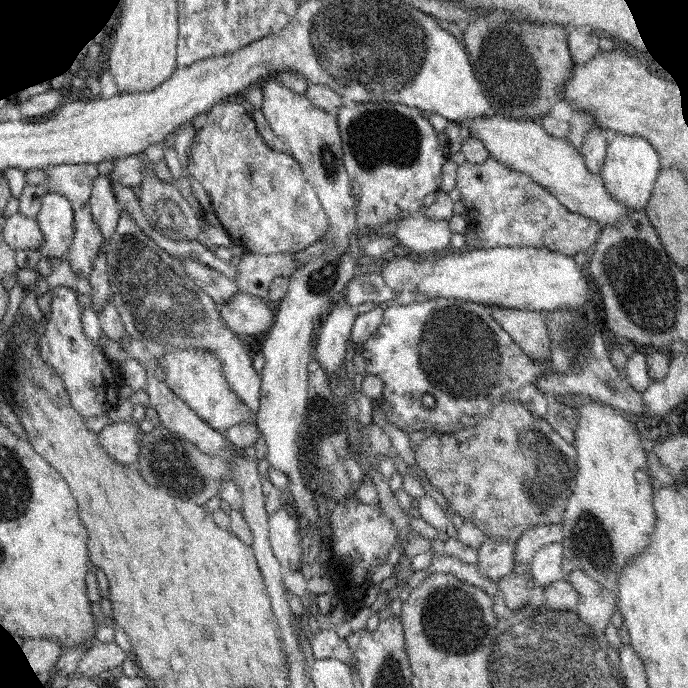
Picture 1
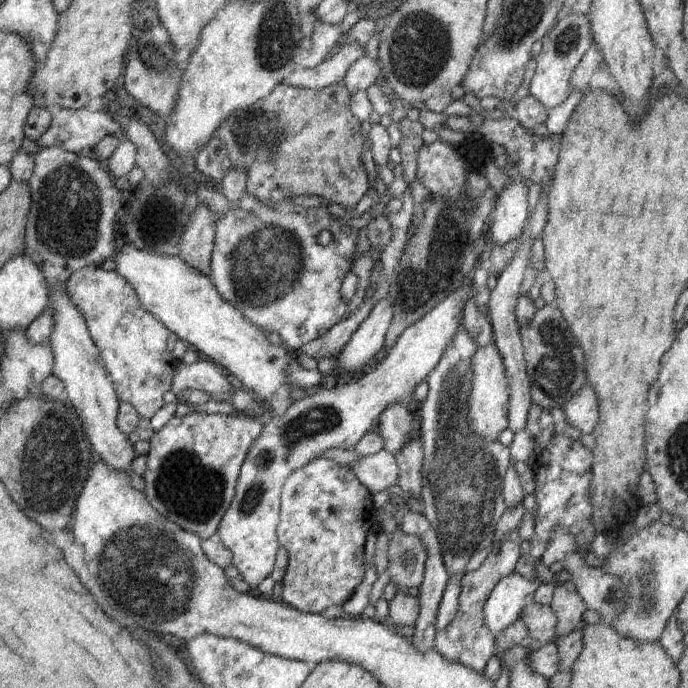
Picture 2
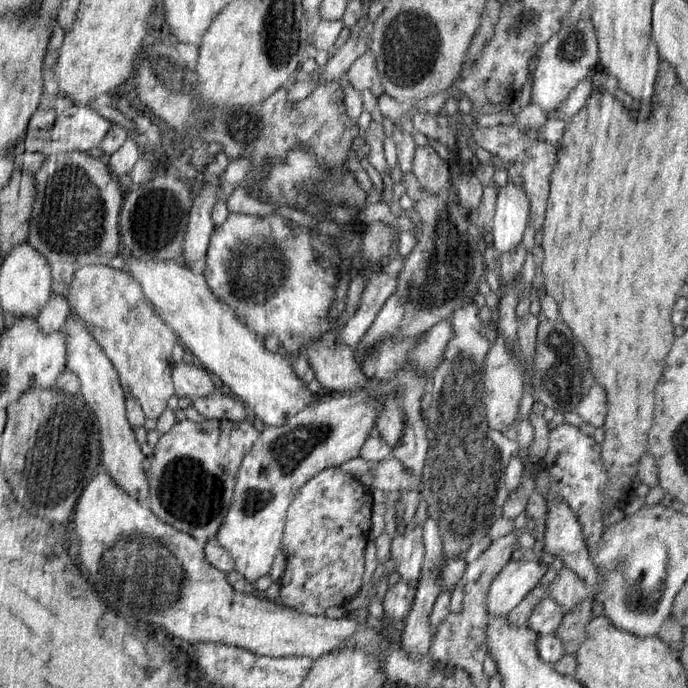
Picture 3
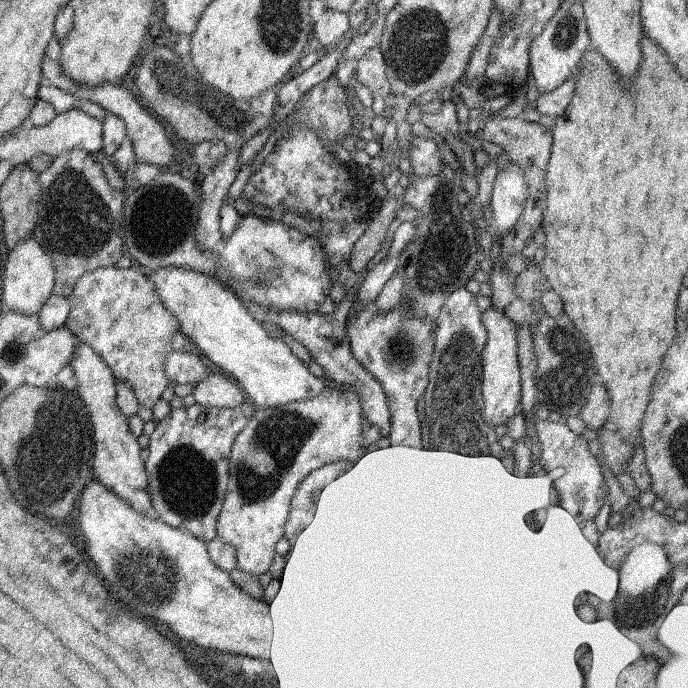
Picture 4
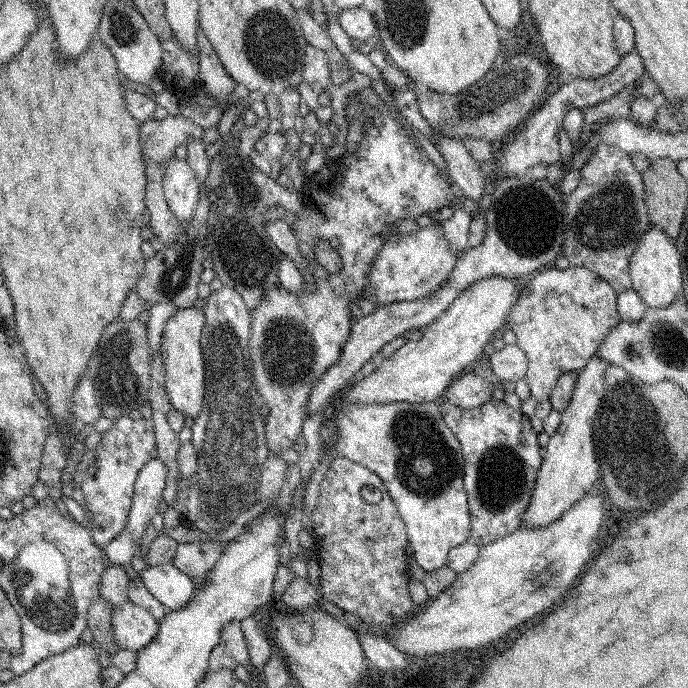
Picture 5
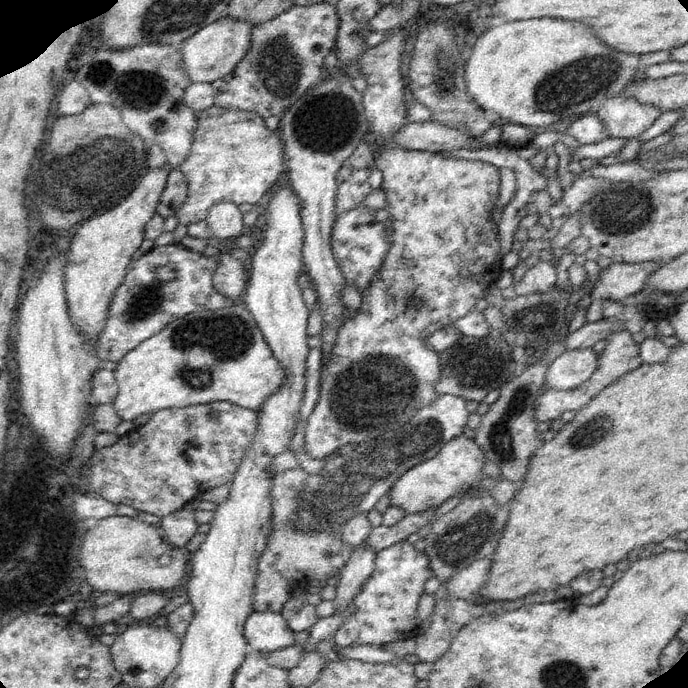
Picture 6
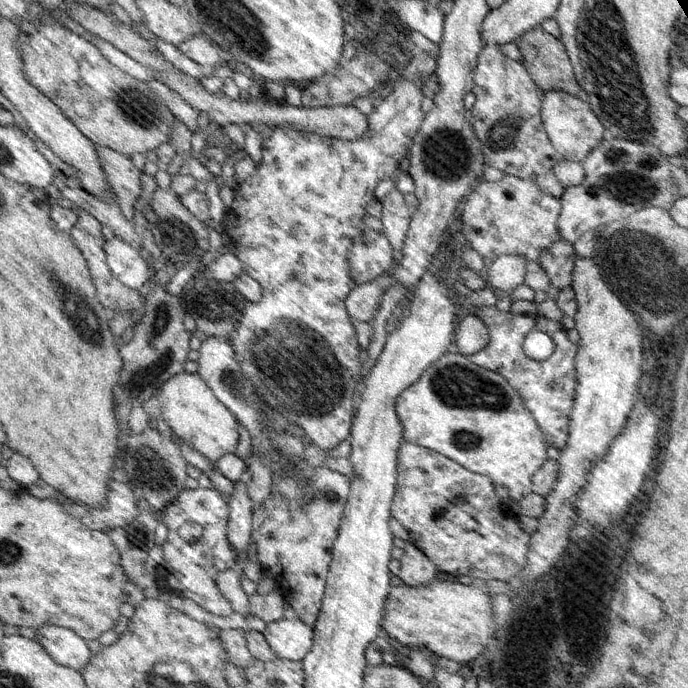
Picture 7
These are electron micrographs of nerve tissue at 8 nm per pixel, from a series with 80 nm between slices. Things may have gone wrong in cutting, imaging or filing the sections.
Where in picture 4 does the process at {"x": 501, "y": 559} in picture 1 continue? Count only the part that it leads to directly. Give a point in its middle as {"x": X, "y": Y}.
{"x": 371, "y": 71}

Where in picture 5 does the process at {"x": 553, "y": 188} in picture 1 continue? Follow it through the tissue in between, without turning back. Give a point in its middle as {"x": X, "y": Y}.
{"x": 570, "y": 470}

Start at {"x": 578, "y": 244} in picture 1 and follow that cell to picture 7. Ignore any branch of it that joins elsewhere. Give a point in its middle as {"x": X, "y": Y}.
{"x": 509, "y": 217}

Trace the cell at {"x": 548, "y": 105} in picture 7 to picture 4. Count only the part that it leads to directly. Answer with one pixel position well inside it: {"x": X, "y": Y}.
{"x": 29, "y": 274}

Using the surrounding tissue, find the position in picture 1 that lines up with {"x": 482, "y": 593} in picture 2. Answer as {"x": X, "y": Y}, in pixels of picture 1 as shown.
{"x": 80, "y": 222}

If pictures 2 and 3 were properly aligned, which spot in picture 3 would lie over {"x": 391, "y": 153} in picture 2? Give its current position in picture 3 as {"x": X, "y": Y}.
{"x": 387, "y": 158}

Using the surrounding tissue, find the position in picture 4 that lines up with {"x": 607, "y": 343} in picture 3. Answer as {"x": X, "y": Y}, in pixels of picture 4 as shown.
{"x": 608, "y": 339}

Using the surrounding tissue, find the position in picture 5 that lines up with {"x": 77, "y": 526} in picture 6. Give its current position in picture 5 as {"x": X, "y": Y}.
{"x": 368, "y": 666}

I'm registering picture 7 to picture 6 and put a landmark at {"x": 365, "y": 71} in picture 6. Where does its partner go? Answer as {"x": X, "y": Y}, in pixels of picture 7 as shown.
{"x": 431, "y": 90}

